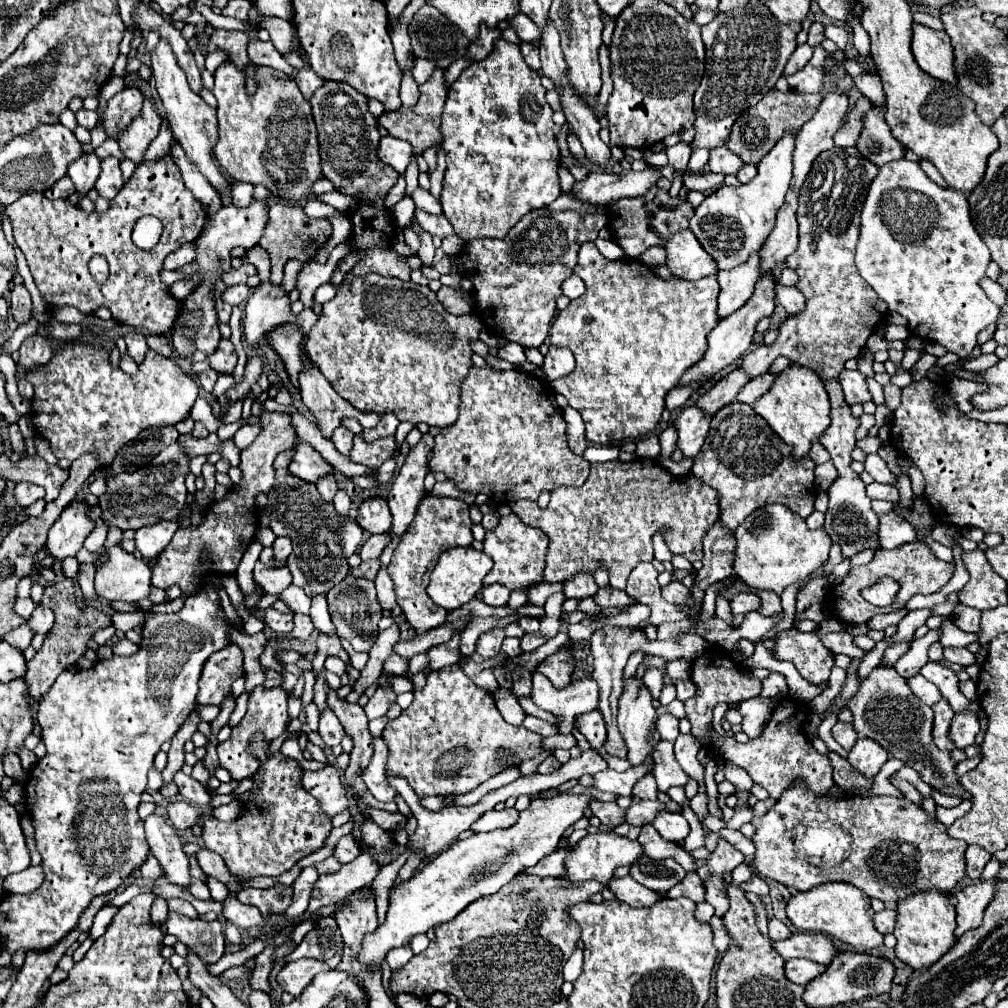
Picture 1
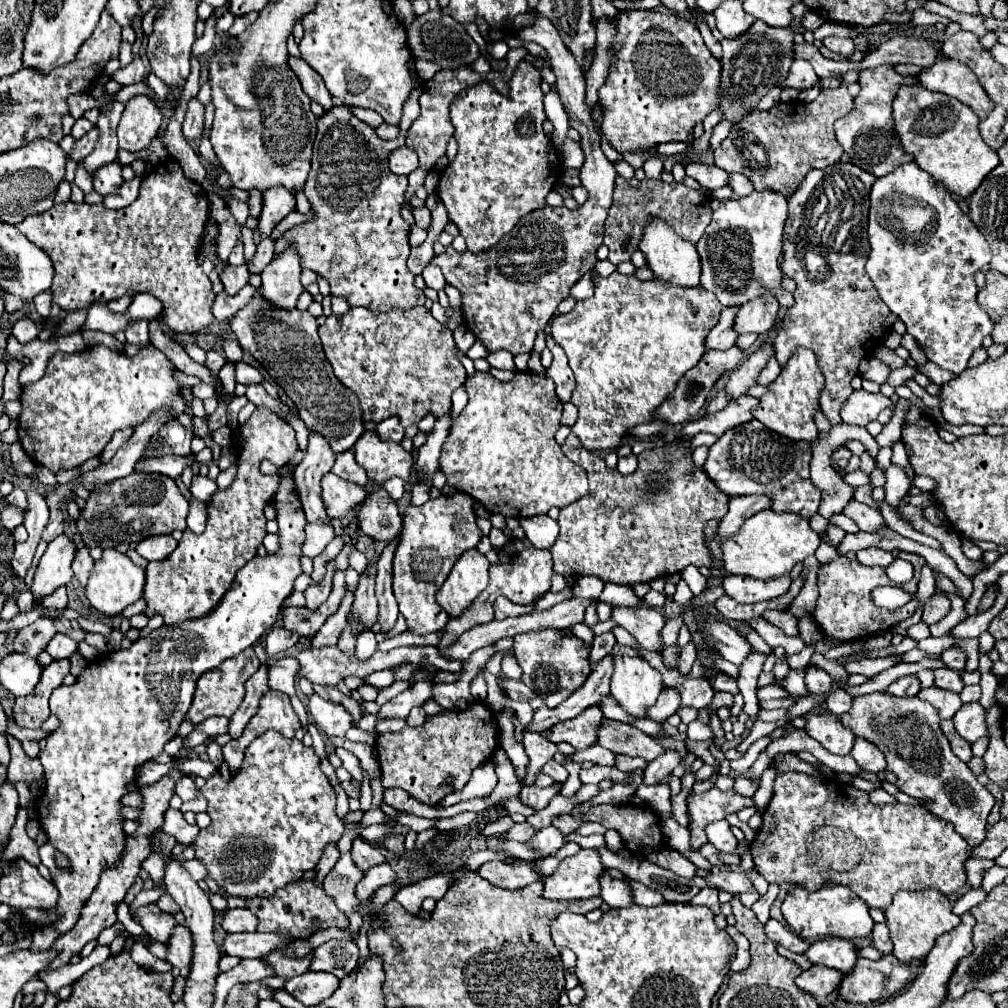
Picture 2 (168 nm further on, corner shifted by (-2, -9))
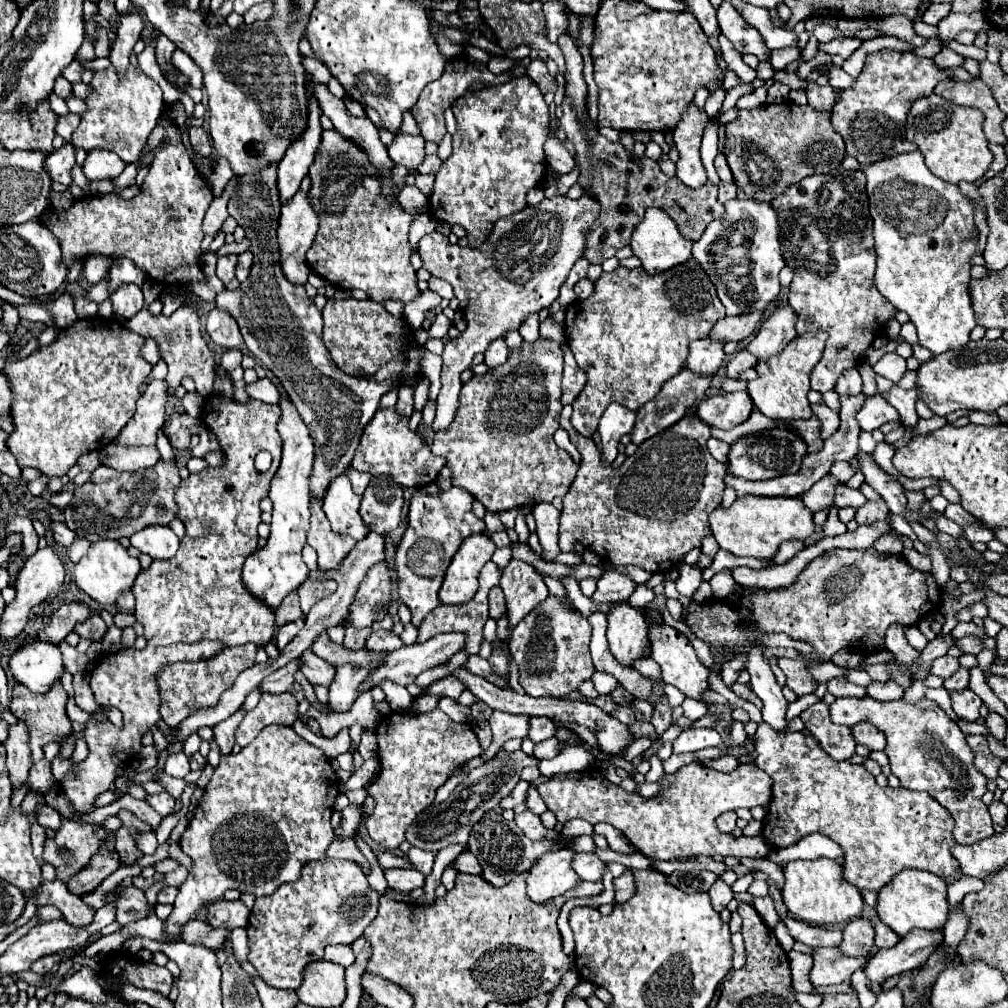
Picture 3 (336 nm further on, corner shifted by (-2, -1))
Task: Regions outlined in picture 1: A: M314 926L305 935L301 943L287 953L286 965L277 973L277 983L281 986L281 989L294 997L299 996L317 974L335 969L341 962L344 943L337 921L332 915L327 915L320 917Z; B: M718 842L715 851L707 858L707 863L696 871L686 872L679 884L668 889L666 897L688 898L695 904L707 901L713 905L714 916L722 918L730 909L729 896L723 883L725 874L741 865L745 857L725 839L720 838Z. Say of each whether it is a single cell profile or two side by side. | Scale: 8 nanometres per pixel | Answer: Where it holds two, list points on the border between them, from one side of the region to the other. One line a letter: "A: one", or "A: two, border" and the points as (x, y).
A: two, border (287, 961), (301, 957), (316, 958), (322, 960), (330, 968)
B: two, border (696, 871), (702, 886), (706, 900)

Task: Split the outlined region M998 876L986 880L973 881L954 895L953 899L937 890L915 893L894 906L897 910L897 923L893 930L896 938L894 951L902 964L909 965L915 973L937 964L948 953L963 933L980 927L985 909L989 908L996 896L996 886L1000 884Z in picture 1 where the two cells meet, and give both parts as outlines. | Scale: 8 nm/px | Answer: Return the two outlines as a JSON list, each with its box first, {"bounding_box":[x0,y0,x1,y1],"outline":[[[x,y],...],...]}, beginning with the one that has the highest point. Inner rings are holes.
[{"bounding_box":[953,876,1000,937],"outline":[[[998,876],[986,880],[973,881],[954,895],[953,902],[956,909],[956,937],[970,929],[980,927],[983,923],[985,909],[989,908],[996,896],[996,886],[1000,884]]]},{"bounding_box":[893,890,958,973],"outline":[[[937,890],[915,893],[896,903],[897,923],[893,930],[896,938],[894,951],[902,964],[909,965],[915,973],[937,964],[958,941],[956,937],[956,909],[953,899]]]}]

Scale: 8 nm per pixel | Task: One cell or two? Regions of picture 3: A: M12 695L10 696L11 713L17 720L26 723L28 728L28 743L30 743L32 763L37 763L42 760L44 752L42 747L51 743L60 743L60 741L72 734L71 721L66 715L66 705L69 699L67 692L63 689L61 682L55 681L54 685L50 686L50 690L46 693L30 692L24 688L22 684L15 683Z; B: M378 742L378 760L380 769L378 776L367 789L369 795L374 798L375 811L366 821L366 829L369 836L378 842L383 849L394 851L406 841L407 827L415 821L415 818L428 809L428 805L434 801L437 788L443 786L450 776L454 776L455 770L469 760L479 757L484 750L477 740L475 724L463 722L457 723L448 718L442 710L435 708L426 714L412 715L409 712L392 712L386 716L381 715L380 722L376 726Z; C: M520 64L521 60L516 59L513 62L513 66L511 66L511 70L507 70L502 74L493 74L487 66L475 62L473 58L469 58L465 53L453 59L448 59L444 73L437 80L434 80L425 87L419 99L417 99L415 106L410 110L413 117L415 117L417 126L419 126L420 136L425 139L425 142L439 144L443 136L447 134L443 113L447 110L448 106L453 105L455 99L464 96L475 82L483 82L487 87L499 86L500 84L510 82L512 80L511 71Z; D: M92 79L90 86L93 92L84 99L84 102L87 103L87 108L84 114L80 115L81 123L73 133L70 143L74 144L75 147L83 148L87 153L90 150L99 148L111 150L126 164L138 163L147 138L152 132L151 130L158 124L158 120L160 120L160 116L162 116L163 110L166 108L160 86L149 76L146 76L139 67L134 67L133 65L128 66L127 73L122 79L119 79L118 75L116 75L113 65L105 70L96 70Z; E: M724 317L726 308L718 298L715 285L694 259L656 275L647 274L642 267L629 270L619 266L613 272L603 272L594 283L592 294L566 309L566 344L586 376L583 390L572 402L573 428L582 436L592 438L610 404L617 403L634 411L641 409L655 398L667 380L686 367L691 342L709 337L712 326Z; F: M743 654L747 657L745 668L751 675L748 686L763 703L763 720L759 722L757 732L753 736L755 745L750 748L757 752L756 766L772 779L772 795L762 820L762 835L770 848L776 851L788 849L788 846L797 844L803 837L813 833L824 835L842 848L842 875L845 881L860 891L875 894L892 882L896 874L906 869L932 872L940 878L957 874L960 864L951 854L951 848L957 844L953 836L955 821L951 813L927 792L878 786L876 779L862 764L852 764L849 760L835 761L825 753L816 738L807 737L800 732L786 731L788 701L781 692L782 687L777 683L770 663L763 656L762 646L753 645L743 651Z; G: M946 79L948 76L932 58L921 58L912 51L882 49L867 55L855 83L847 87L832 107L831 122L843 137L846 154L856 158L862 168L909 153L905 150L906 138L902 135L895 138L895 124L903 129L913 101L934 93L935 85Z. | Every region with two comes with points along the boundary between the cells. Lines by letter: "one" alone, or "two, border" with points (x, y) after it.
A: one
B: one
C: one
D: one
E: one
F: two, border (762, 720), (777, 731), (785, 731)
G: one

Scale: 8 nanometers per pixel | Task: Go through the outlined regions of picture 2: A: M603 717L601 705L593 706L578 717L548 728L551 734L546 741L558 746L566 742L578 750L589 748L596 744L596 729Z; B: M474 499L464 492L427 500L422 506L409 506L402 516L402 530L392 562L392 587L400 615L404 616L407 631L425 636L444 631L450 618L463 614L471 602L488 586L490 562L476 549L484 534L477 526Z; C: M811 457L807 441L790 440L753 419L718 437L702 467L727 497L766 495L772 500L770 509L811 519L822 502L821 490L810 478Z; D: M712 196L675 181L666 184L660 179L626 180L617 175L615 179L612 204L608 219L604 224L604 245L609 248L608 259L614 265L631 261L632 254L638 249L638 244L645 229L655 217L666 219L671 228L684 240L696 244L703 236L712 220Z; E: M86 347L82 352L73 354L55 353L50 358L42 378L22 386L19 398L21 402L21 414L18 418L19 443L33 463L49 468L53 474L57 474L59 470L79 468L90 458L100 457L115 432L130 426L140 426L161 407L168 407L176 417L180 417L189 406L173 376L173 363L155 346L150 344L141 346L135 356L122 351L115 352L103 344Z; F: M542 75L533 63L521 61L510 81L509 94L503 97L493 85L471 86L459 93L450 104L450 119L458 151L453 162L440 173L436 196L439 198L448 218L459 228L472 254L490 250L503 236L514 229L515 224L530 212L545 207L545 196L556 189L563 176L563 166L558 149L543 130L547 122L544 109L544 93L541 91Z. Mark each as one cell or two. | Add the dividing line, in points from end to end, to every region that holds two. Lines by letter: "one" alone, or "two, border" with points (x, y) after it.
A: one
B: two, border (475, 548), (467, 549), (454, 562), (444, 582), (436, 592), (435, 601), (449, 616)
C: one
D: one
E: one
F: one

